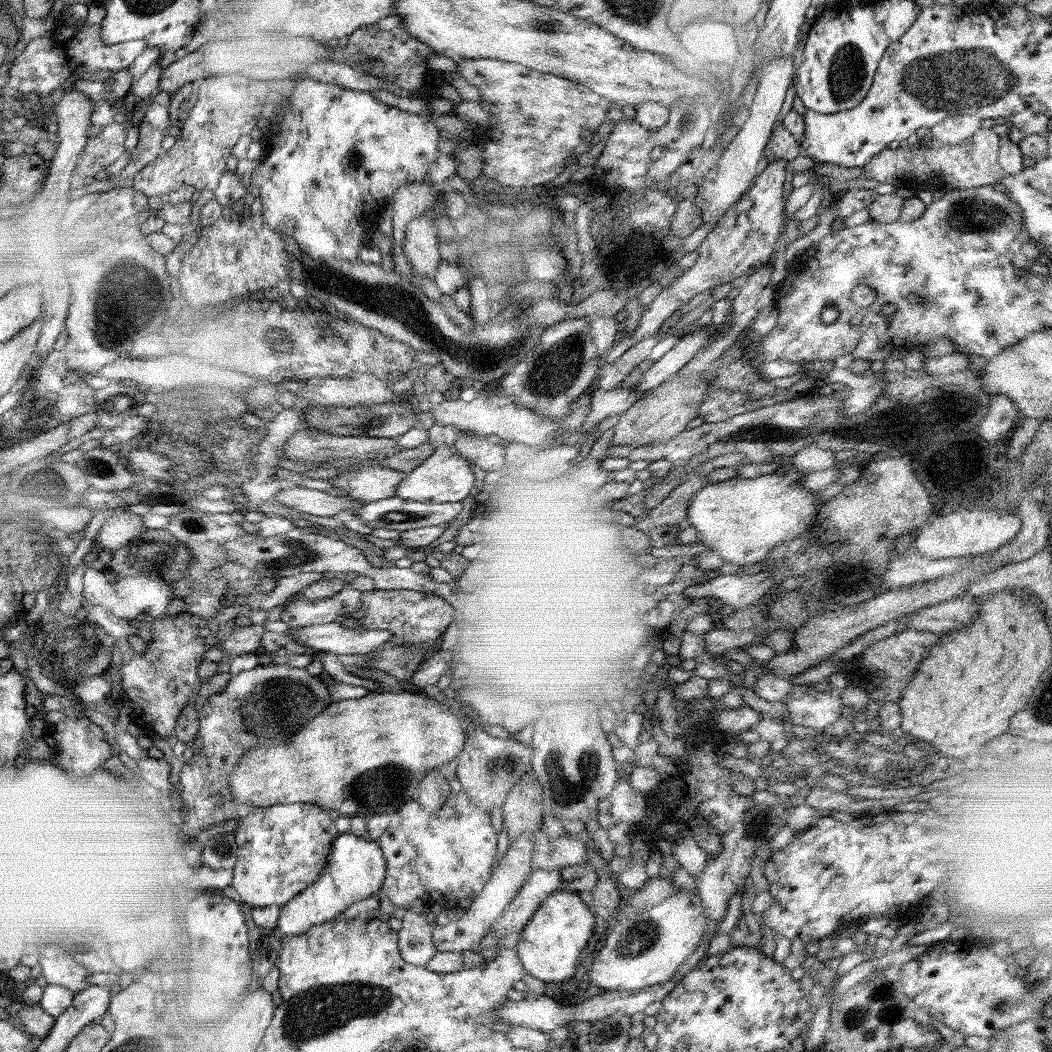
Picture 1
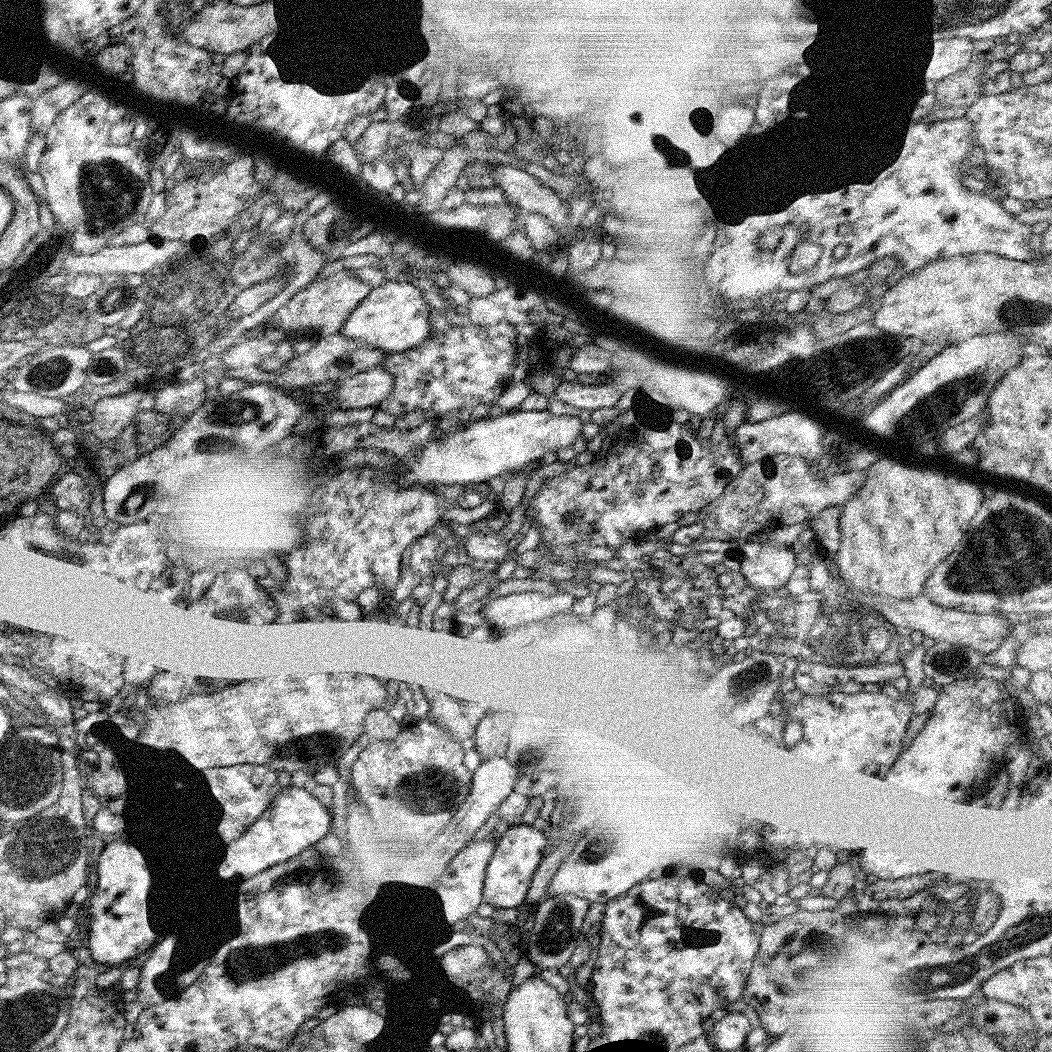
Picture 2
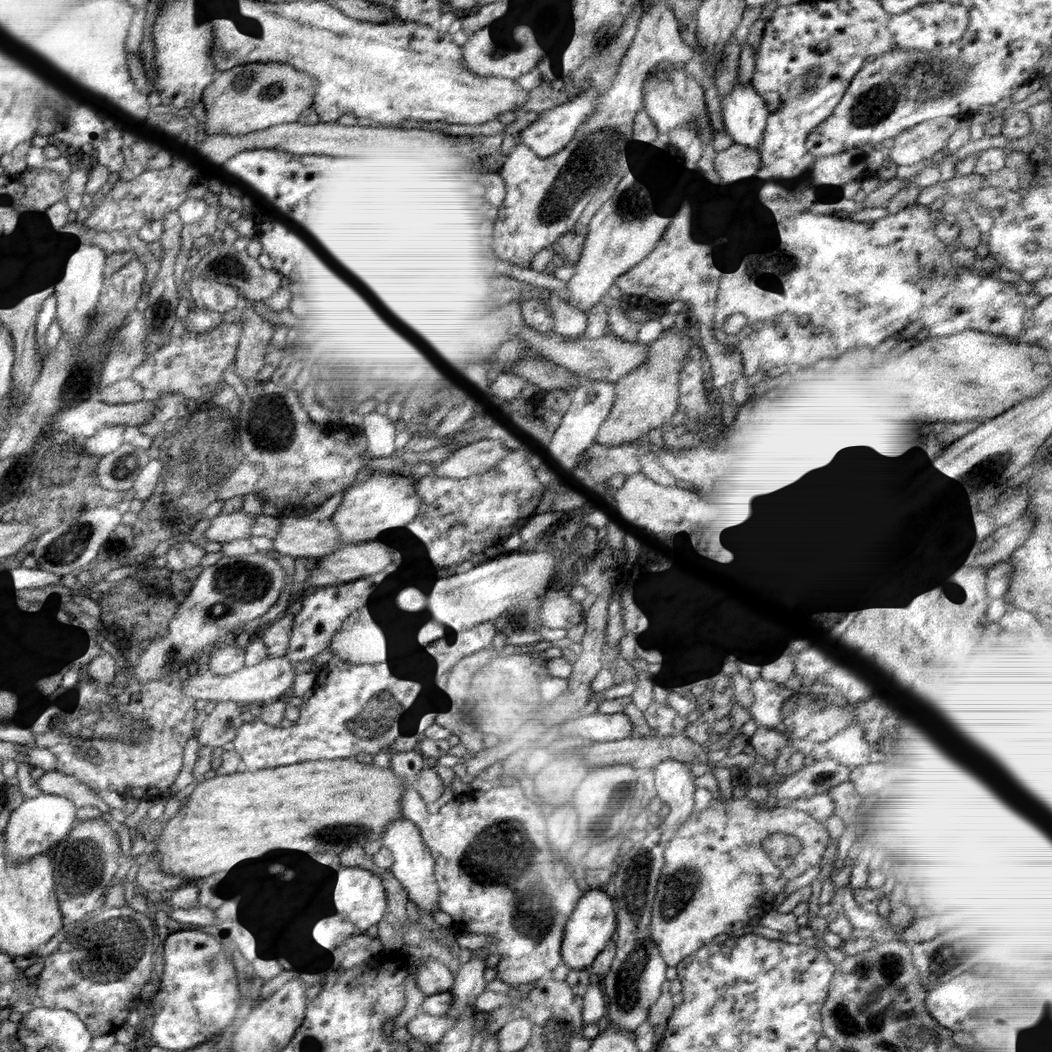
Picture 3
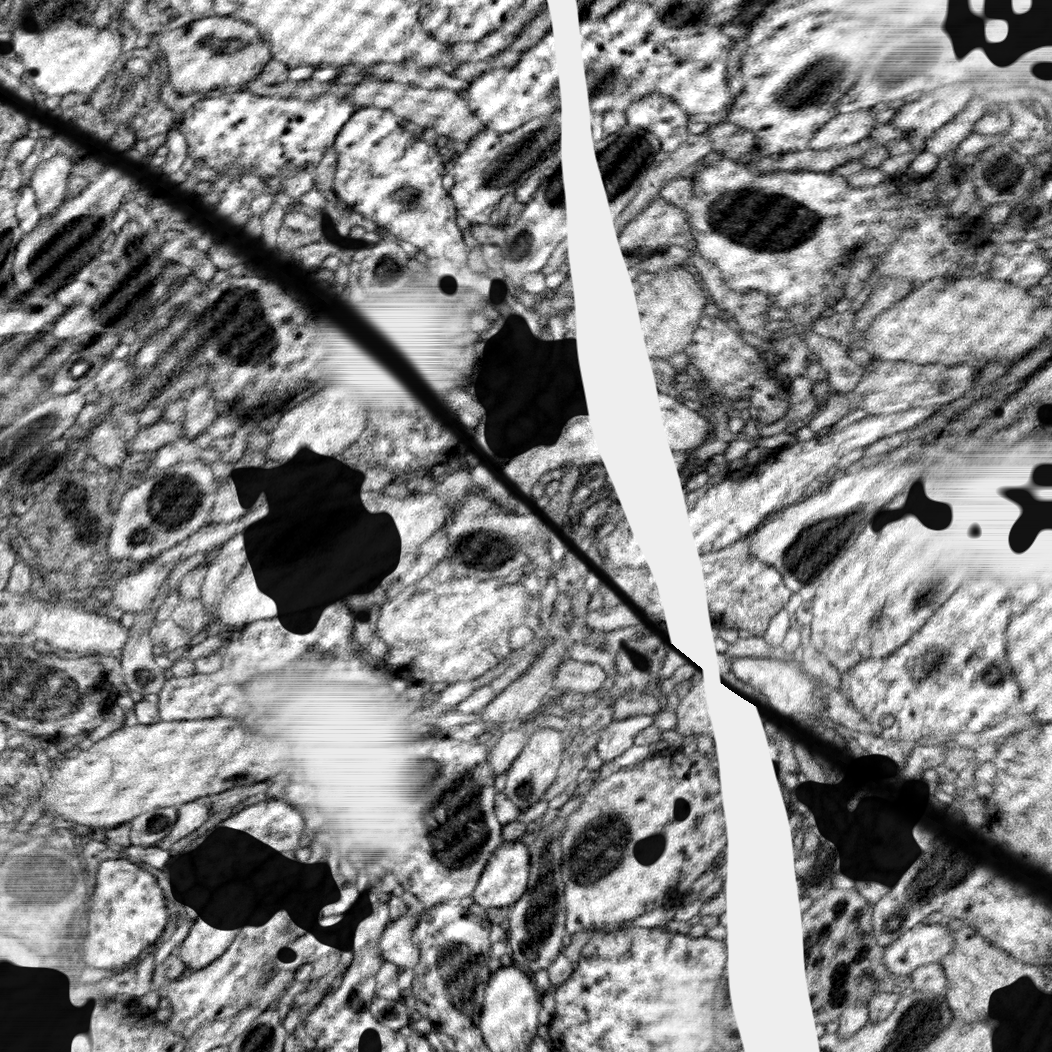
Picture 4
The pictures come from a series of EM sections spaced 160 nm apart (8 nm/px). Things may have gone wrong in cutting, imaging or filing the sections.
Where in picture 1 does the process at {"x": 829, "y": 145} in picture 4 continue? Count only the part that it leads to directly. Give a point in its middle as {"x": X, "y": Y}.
{"x": 925, "y": 166}

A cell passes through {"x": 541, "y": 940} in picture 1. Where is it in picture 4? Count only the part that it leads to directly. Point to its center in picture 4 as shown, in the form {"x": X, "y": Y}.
{"x": 506, "y": 876}

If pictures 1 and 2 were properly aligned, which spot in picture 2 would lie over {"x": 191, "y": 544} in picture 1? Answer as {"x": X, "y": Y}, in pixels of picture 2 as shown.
{"x": 175, "y": 429}

